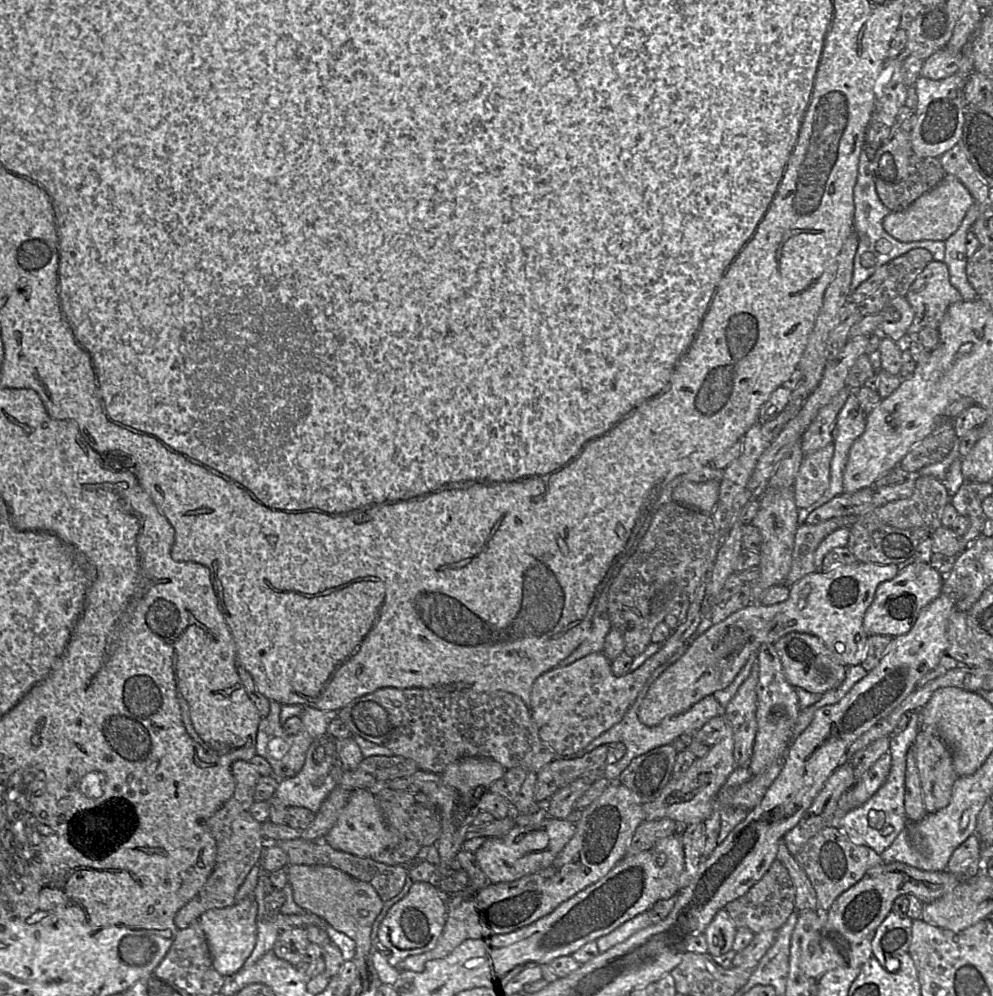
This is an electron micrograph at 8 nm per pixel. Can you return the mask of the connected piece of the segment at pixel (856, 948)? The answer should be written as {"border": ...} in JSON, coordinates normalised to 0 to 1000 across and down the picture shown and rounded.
{"border":[[[888,866],[875,872],[869,882],[854,894],[845,899],[832,916],[832,925],[837,934],[853,946],[852,963],[860,972],[867,972],[879,961],[878,944],[885,929],[898,916],[900,905],[908,899],[920,899],[930,908],[938,907],[958,896],[968,886],[954,874],[930,874],[910,866]]]}

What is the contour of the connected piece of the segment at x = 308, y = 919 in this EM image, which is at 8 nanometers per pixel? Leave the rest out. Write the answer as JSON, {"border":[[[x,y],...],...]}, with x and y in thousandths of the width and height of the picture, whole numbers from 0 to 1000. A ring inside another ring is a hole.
{"border":[[[266,907],[266,923],[259,920],[259,943],[254,958],[247,965],[244,972],[251,972],[257,968],[267,957],[273,955],[283,935],[297,931],[309,932],[318,929],[326,935],[330,934],[332,928],[312,916],[306,918],[270,919]]]}

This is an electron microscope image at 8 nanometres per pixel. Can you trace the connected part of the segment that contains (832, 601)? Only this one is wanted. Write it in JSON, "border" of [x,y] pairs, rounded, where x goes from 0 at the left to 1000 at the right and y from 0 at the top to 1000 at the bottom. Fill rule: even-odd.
{"border":[[[864,563],[843,567],[833,574],[813,576],[796,590],[792,603],[776,608],[754,607],[743,612],[699,642],[691,655],[657,687],[647,704],[642,720],[652,729],[687,717],[711,699],[736,687],[755,658],[768,647],[779,647],[794,636],[813,636],[826,641],[850,669],[867,668],[872,661],[873,637],[869,619],[883,589],[904,576],[900,566]]]}

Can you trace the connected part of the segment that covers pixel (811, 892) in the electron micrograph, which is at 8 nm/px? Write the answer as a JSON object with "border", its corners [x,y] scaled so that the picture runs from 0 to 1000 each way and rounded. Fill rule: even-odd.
{"border":[[[789,843],[784,845],[782,862],[794,873],[796,882],[801,891],[801,915],[823,914],[823,903],[820,892],[817,889],[812,877],[802,864]]]}

